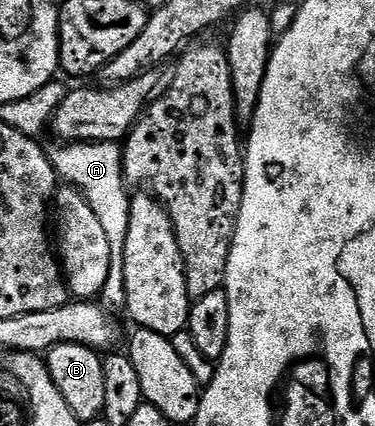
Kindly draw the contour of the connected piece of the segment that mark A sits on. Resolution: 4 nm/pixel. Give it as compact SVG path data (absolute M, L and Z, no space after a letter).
M72 142L69 144L58 144L55 145L55 147L55 150L52 150L52 161L54 163L55 172L58 173L59 179L61 179L65 185L73 186L74 189L79 190L80 193L82 193L84 200L88 200L88 204L92 208L92 212L96 212L96 217L100 219L100 225L104 227L104 233L108 236L108 248L112 248L112 260L110 261L110 267L108 268L108 280L102 289L102 293L100 295L101 301L110 308L115 308L114 306L118 306L118 308L125 307L126 289L124 288L124 240L128 240L128 216L130 215L130 200L132 194L131 191L126 191L126 189L128 189L128 183L122 169L122 146L116 142Z

